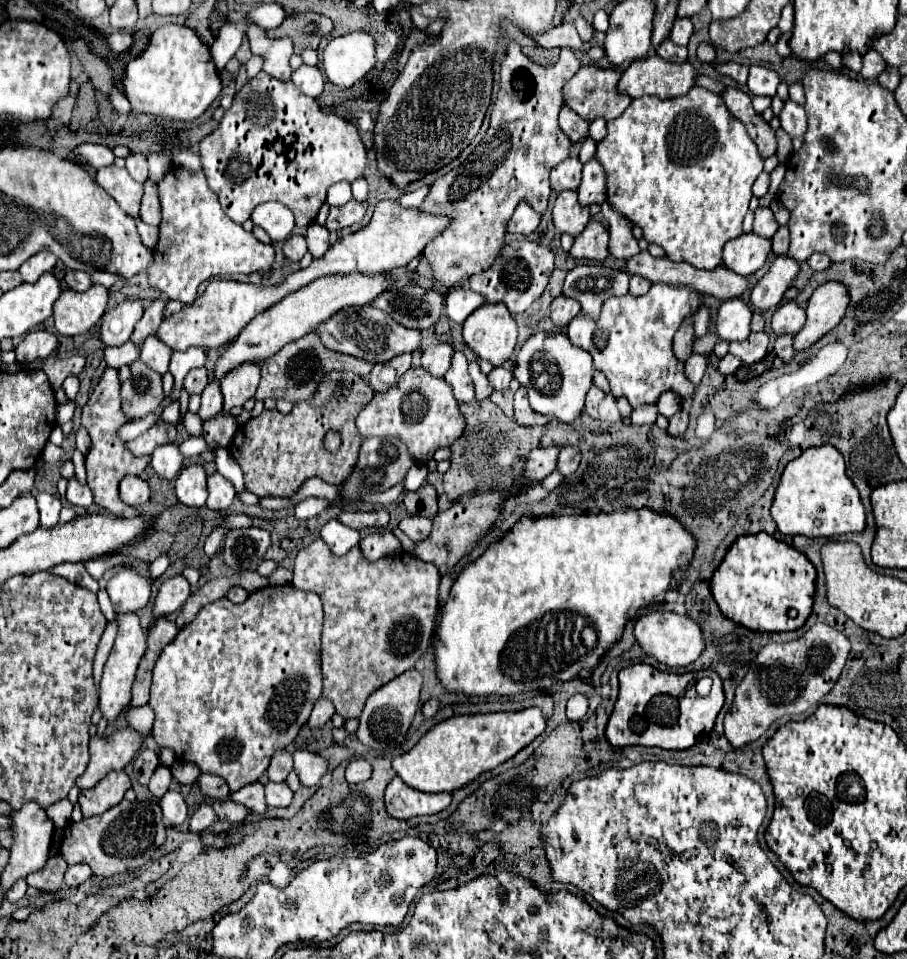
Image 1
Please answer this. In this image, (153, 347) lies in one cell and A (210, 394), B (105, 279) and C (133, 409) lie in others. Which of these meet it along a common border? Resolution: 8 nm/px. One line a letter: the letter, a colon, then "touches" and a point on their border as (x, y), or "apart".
A: apart
B: apart
C: touches (149, 367)

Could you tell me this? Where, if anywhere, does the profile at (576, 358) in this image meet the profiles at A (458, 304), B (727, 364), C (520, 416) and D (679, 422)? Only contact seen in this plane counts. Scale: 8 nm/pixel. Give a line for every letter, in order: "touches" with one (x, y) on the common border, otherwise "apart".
A: apart
B: apart
C: touches (531, 406)
D: apart

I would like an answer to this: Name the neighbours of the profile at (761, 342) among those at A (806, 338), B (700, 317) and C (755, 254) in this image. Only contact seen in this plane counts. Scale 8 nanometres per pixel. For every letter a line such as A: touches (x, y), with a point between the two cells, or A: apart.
A: apart
B: apart
C: apart

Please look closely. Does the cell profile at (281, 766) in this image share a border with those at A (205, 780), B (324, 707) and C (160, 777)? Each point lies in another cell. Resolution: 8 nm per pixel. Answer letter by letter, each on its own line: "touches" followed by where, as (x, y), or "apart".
A: apart
B: apart
C: apart

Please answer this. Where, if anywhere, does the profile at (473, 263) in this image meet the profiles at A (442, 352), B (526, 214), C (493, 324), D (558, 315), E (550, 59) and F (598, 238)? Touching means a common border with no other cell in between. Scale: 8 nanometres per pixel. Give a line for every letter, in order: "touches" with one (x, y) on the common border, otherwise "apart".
A: apart
B: touches (515, 208)
C: apart
D: apart
E: touches (538, 63)
F: apart

